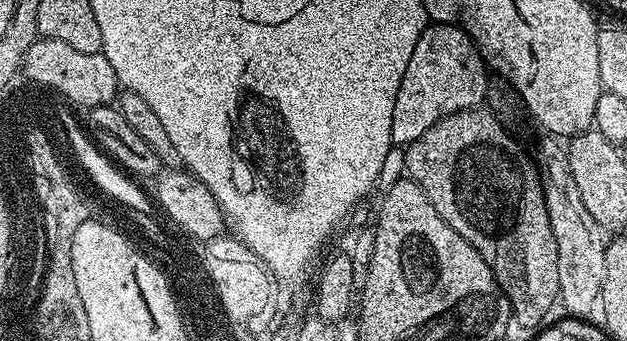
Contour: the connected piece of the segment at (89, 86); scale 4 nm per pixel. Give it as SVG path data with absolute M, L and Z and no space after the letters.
M36 38L25 53L24 65L26 72L44 85L51 86L57 93L63 93L65 99L76 108L90 109L114 104L121 91L117 73L113 73L113 65L109 65L102 53L80 53L61 41Z

